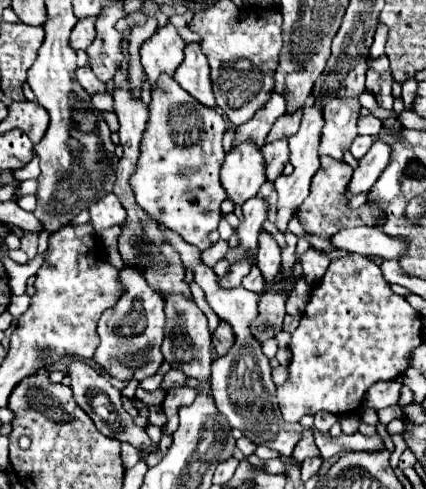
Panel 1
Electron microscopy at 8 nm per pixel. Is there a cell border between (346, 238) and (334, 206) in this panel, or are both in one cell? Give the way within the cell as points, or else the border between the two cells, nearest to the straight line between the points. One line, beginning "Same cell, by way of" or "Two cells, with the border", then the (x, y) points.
Two cells, with the border (328, 238), (331, 235), (338, 233), (341, 229), (344, 228), (376, 227)

